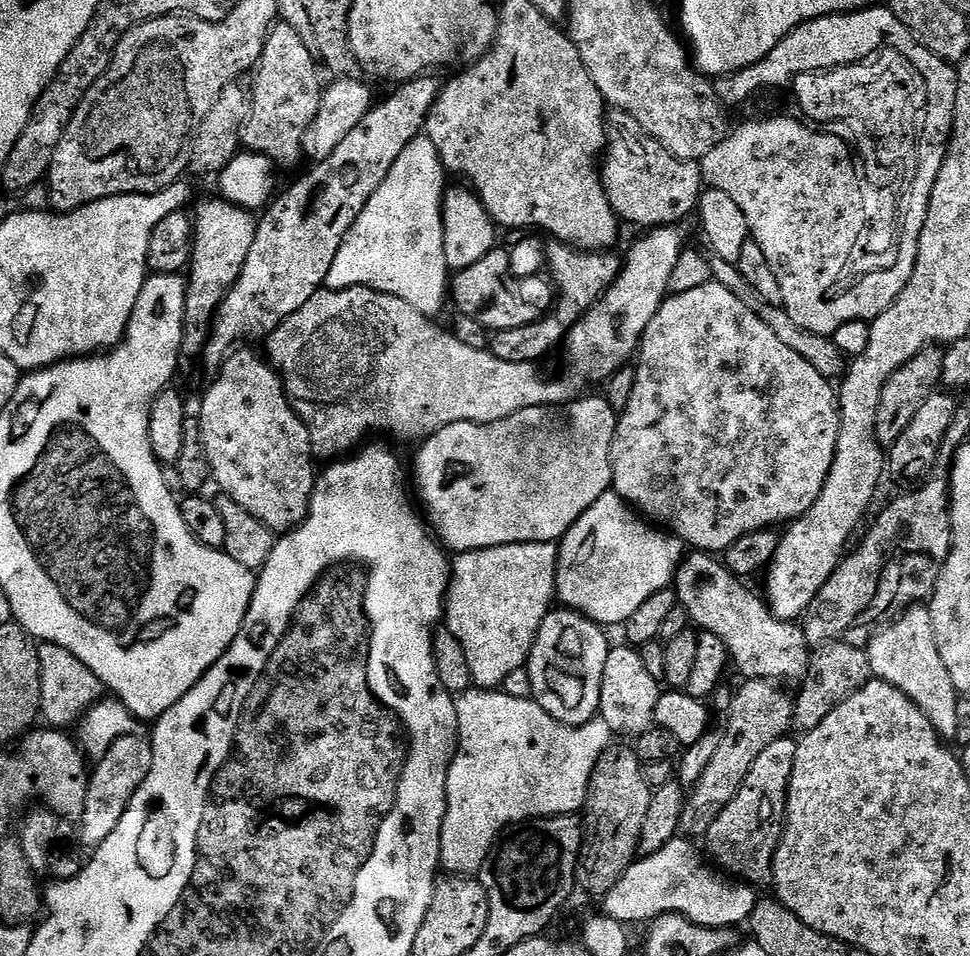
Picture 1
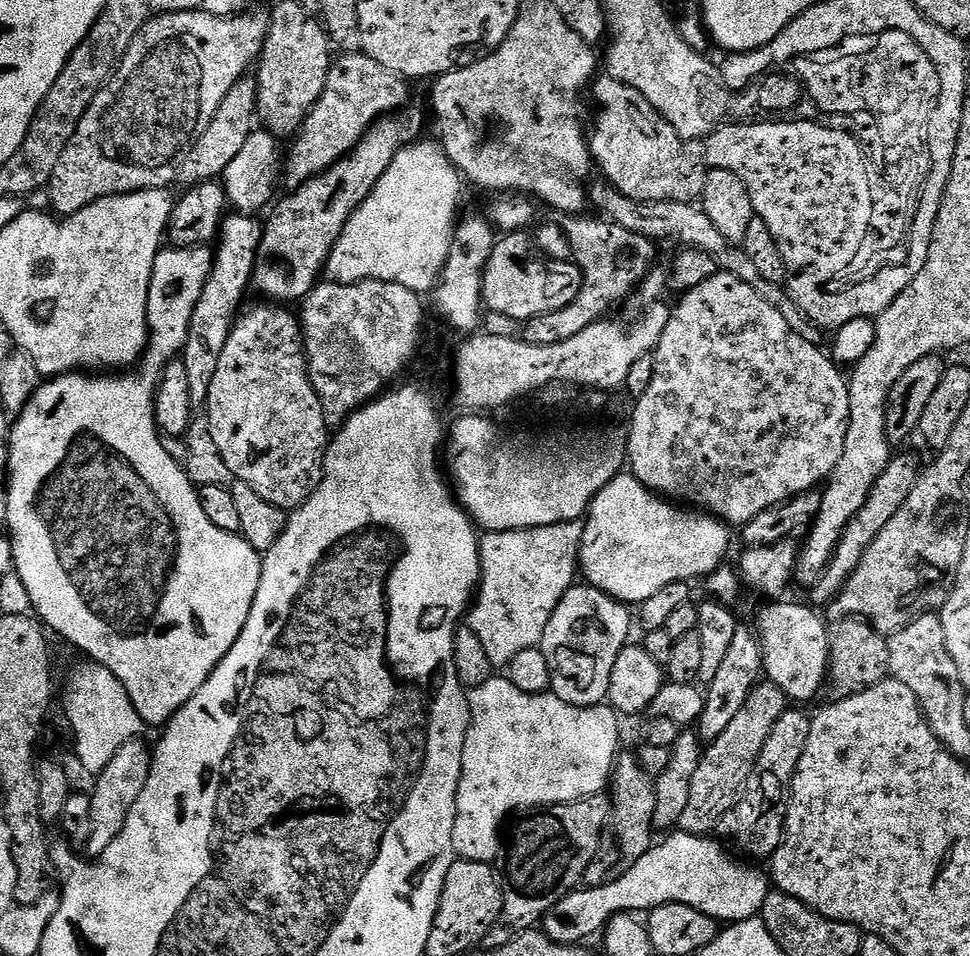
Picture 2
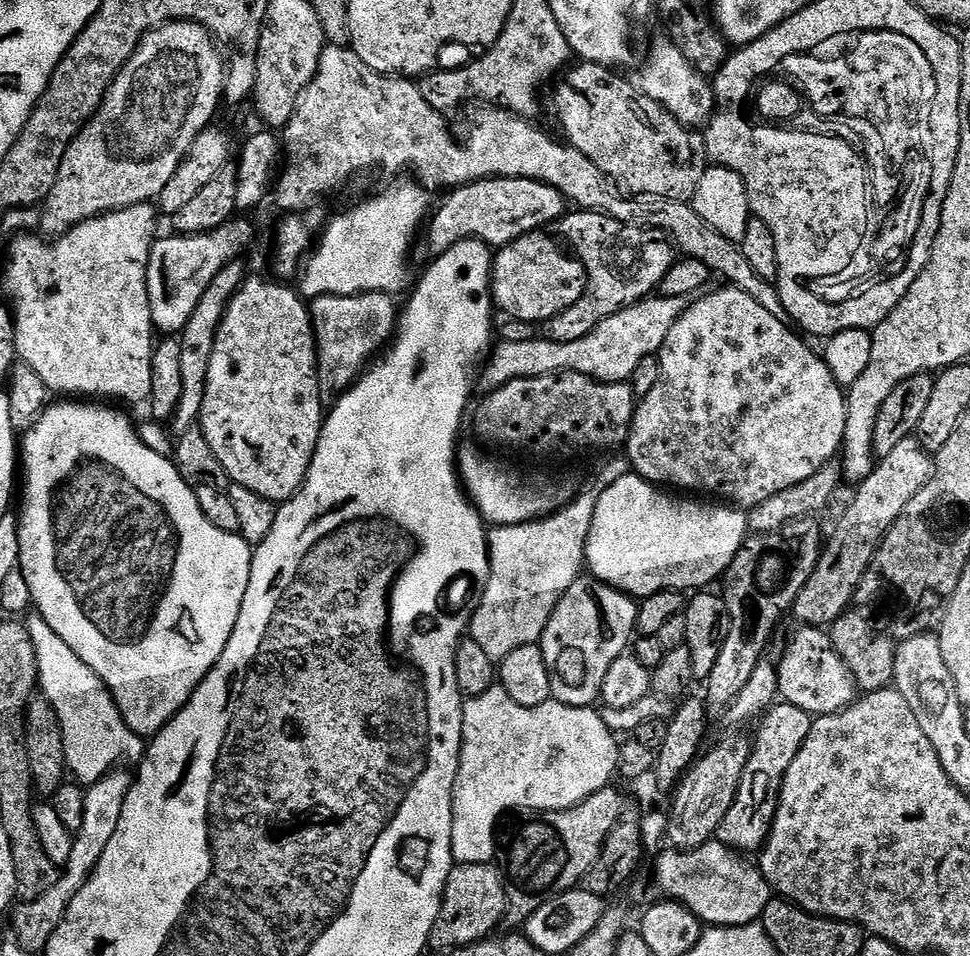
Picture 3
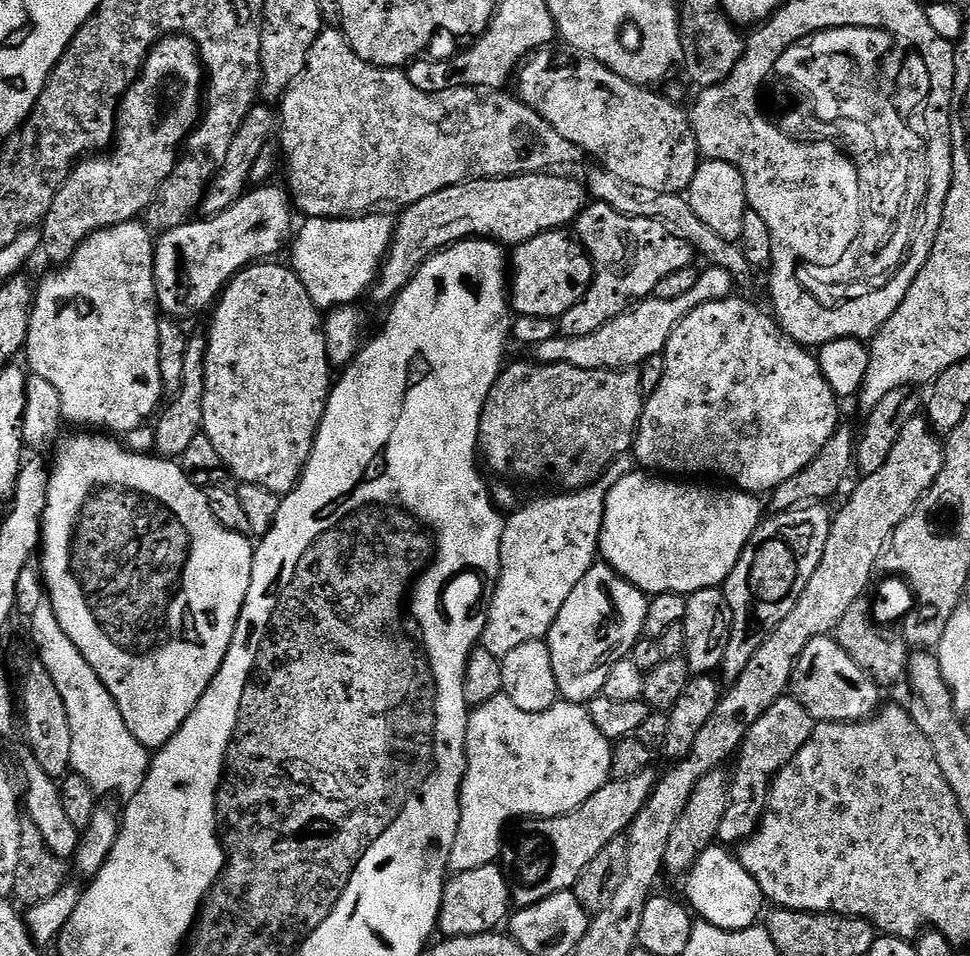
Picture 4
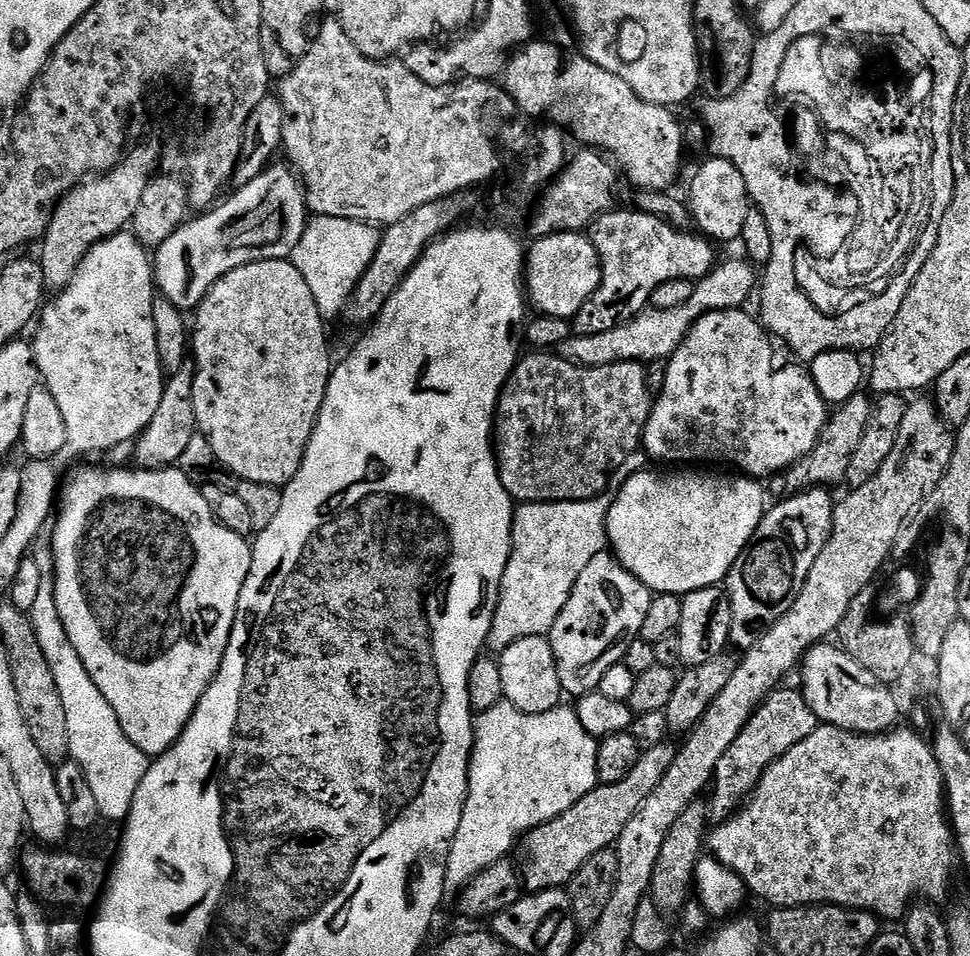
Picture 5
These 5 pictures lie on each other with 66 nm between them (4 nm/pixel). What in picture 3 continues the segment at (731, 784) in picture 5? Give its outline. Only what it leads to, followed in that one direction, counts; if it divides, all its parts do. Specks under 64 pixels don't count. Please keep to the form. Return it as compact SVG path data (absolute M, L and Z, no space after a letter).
M783 702L773 704L763 715L758 724L760 733L754 736L750 762L744 771L736 801L734 806L730 806L726 818L722 818L718 833L721 844L735 848L741 854L752 854L748 853L752 851L755 853L767 844L780 806L780 791L790 770L790 762L798 758L798 750L802 750L810 734L813 719L806 710L798 710L798 706Z

